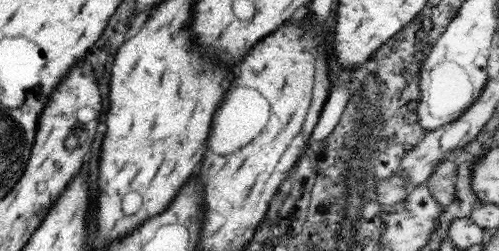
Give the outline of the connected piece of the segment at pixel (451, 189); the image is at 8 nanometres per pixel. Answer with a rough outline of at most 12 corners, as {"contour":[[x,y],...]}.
{"contour":[[456,162],[438,164],[425,183],[441,207],[456,200]]}

